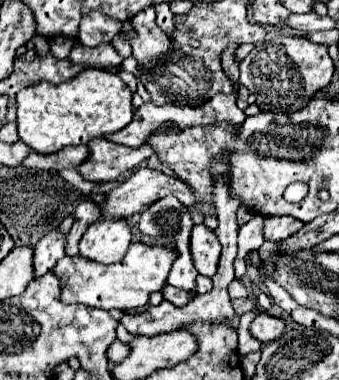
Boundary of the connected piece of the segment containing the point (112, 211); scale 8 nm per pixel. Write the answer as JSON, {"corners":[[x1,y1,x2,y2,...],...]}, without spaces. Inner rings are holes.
{"corners":[[138,168,134,170,122,184,118,184,114,190,110,190,106,194,108,202,106,204,100,204,102,208,102,218,128,218,136,212,142,212,146,210,152,202,164,198,164,196,176,196,184,206,198,206,198,200,194,198,194,194,190,192,190,186,176,178,176,176,168,176,160,170,152,170,152,168]]}

